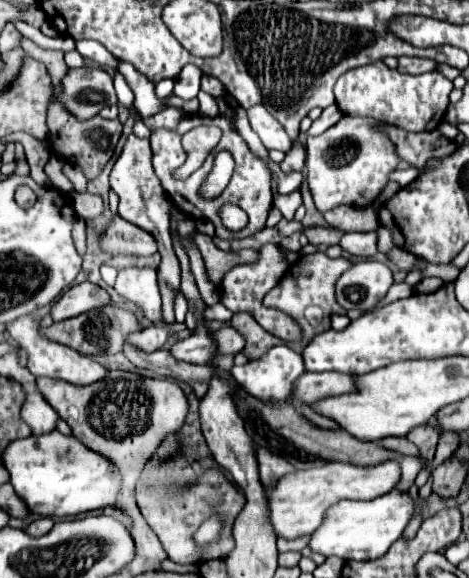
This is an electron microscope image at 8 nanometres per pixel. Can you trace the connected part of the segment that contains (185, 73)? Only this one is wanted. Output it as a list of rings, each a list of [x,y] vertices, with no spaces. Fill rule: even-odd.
[[[187,64],[187,66],[181,70],[179,78],[175,80],[175,90],[173,90],[173,94],[179,96],[181,100],[191,100],[191,98],[195,98],[197,92],[199,92],[199,80],[201,80],[201,76],[203,76],[203,72],[201,72],[197,66]]]

